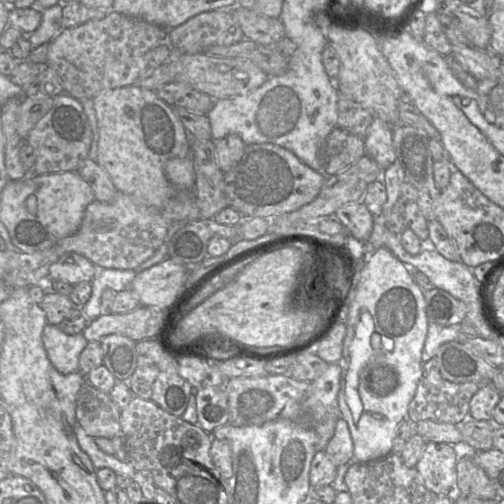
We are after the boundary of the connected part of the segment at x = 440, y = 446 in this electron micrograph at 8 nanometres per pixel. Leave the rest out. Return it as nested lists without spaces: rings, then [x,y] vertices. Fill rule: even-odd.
[[[427,442],[415,468],[421,475],[425,487],[435,495],[446,496],[453,487],[457,487],[456,464],[458,457],[455,449],[445,442]]]

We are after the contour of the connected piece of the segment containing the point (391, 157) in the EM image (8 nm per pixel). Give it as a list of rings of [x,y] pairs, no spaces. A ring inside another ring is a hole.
[[[374,117],[364,136],[365,153],[385,170],[396,161],[392,145],[392,127]]]

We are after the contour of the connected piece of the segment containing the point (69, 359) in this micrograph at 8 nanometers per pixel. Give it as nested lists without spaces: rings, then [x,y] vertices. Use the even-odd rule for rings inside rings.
[[[47,324],[42,341],[50,362],[58,372],[67,375],[79,371],[79,356],[88,344],[82,333],[67,335],[57,326]]]

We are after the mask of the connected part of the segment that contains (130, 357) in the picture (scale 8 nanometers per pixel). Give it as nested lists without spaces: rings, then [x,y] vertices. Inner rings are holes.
[[[111,334],[101,340],[103,365],[121,382],[128,382],[136,368],[136,341]]]

